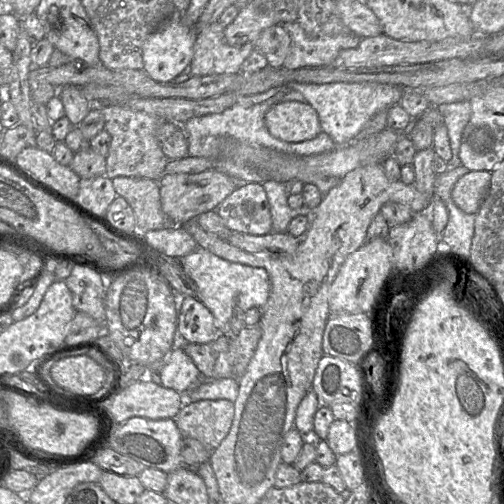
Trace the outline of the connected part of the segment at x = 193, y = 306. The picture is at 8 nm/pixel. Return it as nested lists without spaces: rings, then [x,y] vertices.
[[[179,297],[177,331],[189,343],[206,344],[215,340],[219,331],[209,309],[196,297]]]

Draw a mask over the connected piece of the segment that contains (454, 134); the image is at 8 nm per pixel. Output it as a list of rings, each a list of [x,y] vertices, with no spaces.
[[[461,101],[441,104],[437,109],[443,116],[443,123],[448,131],[452,158],[447,162],[447,170],[452,170],[461,165],[459,159],[461,136],[471,116],[471,104],[469,101]]]

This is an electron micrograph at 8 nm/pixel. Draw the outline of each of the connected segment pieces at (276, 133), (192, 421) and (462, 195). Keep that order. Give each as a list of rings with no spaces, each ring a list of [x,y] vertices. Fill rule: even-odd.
[[[306,102],[272,106],[265,114],[265,124],[273,137],[291,143],[312,140],[322,132],[317,112]]]
[[[226,399],[186,401],[176,417],[183,437],[194,438],[209,449],[216,449],[228,435],[235,405]]]
[[[468,171],[453,186],[451,192],[453,202],[463,212],[476,214],[488,194],[490,181],[490,171]]]

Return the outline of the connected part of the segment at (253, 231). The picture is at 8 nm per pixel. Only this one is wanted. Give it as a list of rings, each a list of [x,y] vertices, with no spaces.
[[[260,183],[240,184],[217,206],[216,212],[231,231],[257,236],[272,232],[269,202]]]

